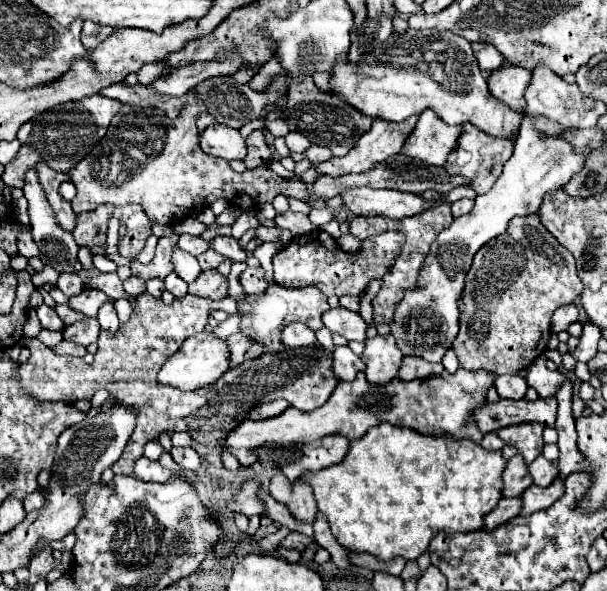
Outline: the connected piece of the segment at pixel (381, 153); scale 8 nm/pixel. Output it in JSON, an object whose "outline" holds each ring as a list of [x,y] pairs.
{"outline":[[[410,117],[402,123],[386,123],[372,121],[372,129],[360,137],[360,141],[348,151],[344,157],[332,157],[320,165],[316,165],[318,175],[342,177],[346,173],[362,173],[372,169],[376,163],[398,155],[402,143],[414,129],[418,117]]]}

